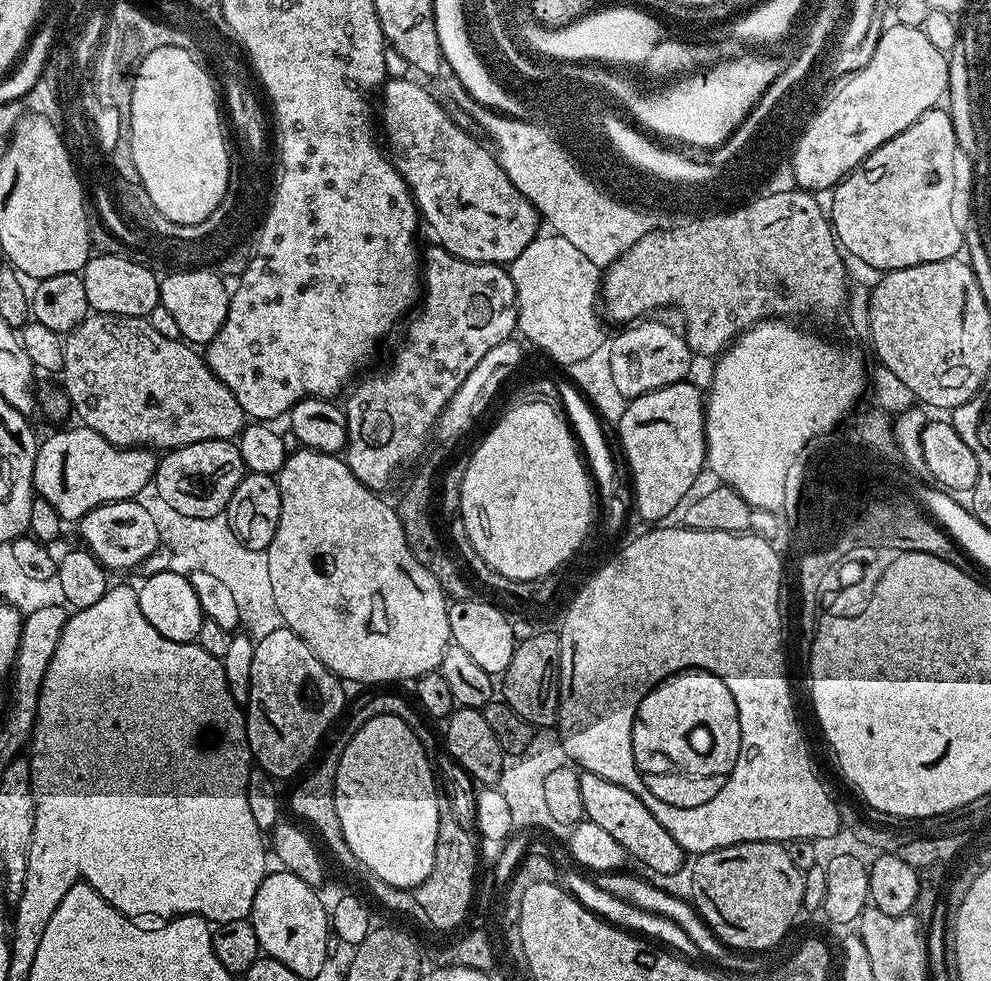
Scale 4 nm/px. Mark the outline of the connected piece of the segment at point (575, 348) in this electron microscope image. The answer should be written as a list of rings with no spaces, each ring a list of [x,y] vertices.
[[[537,235],[510,265],[516,291],[516,322],[525,341],[541,348],[550,359],[569,366],[589,357],[606,342],[605,321],[598,311],[602,272],[566,238],[544,235]]]

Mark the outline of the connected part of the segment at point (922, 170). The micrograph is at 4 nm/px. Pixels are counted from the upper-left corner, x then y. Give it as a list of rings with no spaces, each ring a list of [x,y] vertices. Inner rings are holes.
[[[944,106],[926,110],[918,122],[878,146],[878,150],[871,152],[854,171],[831,189],[830,223],[841,249],[849,257],[857,256],[862,263],[879,270],[953,259],[964,244],[964,234],[953,215],[956,154],[958,147],[954,122],[949,109]]]

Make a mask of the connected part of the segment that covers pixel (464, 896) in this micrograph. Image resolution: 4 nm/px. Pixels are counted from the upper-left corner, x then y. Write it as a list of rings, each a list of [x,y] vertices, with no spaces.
[[[447,798],[440,799],[438,810],[440,817],[438,842],[434,846],[434,866],[428,877],[414,891],[418,898],[418,906],[422,906],[422,910],[426,913],[427,927],[437,928],[438,931],[448,934],[465,923],[472,902],[469,899],[473,867],[472,848],[477,841],[473,833],[458,826],[458,818],[454,818],[454,810]]]

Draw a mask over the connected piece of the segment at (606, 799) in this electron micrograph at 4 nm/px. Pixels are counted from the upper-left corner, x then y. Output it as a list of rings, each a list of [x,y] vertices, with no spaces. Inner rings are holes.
[[[585,771],[580,772],[580,785],[585,817],[602,826],[602,830],[607,830],[631,859],[633,856],[641,860],[650,871],[660,876],[672,876],[683,866],[686,859],[684,848],[670,838],[670,830],[666,830],[666,826],[662,826],[662,822],[658,822],[658,818],[654,818],[654,814],[650,814],[634,794],[630,794],[630,790]]]

